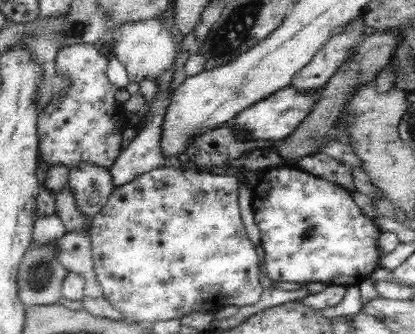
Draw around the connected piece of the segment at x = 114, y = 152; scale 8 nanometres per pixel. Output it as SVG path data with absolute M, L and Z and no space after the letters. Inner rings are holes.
M94 42L64 45L62 49L56 51L56 56L53 57L54 61L49 69L53 73L60 74L65 81L69 81L69 88L66 88L57 100L44 105L44 109L39 113L37 119L38 153L42 162L51 166L64 165L70 170L78 165L86 165L86 163L109 169L116 161L120 153L122 132L129 124L127 117L123 116L125 114L123 105L116 100L118 86L112 84L107 76L109 56L106 52L97 49Z

